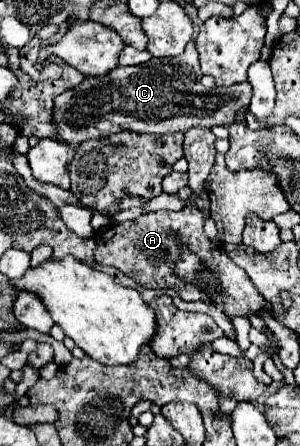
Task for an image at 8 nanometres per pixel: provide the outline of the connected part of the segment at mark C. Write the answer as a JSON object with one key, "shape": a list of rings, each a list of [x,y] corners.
{"shape":[[[190,42],[186,46],[186,52],[176,58],[150,58],[148,62],[140,66],[124,66],[124,68],[114,68],[104,76],[94,76],[86,78],[82,84],[76,88],[70,88],[62,94],[56,96],[54,104],[54,116],[52,116],[52,126],[56,128],[54,138],[58,142],[66,142],[70,146],[78,146],[84,140],[90,138],[100,138],[108,136],[114,132],[122,130],[134,130],[142,134],[174,134],[174,132],[188,132],[194,126],[230,126],[236,122],[236,114],[242,108],[250,106],[252,98],[252,86],[250,82],[240,82],[228,88],[204,88],[200,84],[202,72],[198,68],[198,52],[196,46]]]}

